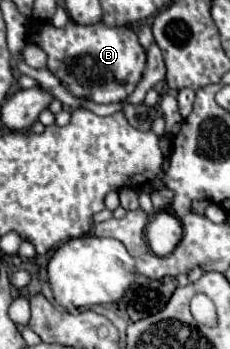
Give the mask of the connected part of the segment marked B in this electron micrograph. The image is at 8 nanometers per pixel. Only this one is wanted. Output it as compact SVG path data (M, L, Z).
M36 22L32 24L28 44L36 44L48 54L46 68L76 98L88 98L96 104L124 100L134 92L146 68L146 52L138 42L136 32L128 26L106 26L104 22L84 26L68 22L64 28L56 28L52 22Z

